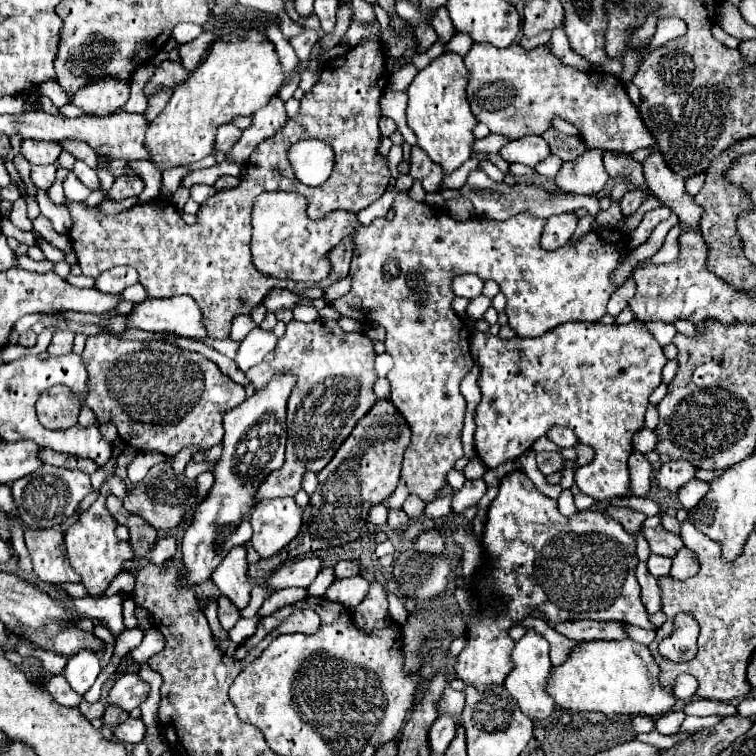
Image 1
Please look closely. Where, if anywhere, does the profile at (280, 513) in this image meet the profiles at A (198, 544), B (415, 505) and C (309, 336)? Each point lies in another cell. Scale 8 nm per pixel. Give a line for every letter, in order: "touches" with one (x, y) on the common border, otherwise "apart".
A: touches (250, 523)
B: apart
C: touches (273, 498)

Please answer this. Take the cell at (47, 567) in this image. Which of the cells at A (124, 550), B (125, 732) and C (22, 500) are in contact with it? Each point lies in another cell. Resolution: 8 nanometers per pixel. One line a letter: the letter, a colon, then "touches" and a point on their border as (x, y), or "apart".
A: touches (69, 559)
B: apart
C: touches (42, 528)

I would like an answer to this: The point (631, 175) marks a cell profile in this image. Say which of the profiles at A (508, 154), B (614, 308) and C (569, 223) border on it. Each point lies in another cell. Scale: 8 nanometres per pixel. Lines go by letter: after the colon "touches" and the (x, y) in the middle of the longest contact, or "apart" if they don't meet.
A: apart
B: apart
C: apart

